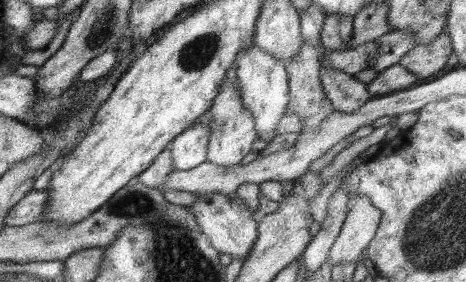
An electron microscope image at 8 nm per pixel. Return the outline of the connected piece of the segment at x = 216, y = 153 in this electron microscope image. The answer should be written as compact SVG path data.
M229 80L223 81L220 86L221 90L215 96L215 102L213 102L213 106L209 108L206 115L210 119L207 161L217 166L239 165L239 162L251 151L251 145L259 138L254 116L243 104L235 87Z

